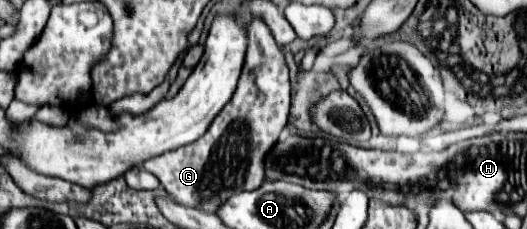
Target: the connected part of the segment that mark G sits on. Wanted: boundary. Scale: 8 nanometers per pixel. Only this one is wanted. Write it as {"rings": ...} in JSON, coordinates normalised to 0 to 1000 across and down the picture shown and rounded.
{"rings":[[[493,83],[471,109],[471,170],[452,389],[433,459],[406,511],[395,572],[361,633],[285,686],[262,721],[296,764],[315,843],[345,895],[410,930],[440,852],[490,825],[501,790],[501,677],[546,537],[550,336],[539,231]]]}

